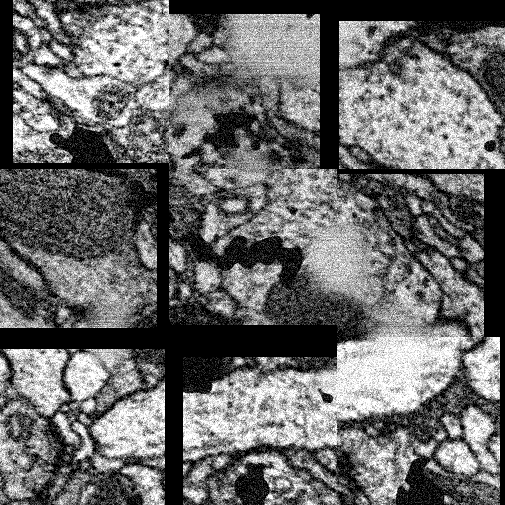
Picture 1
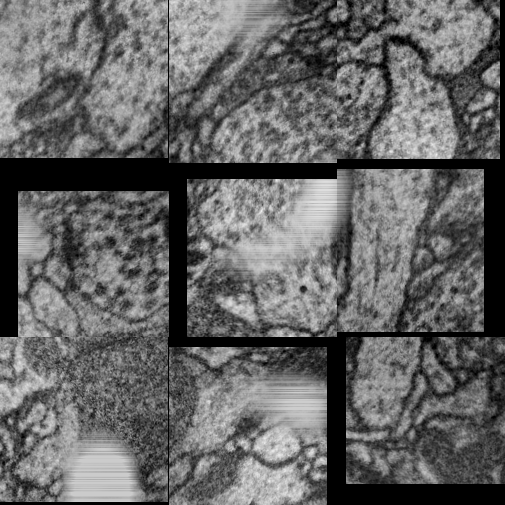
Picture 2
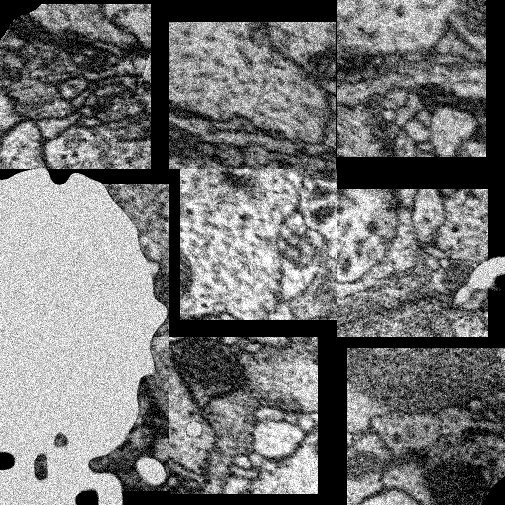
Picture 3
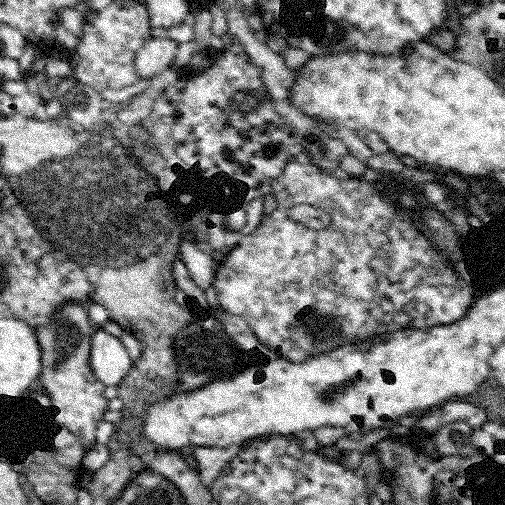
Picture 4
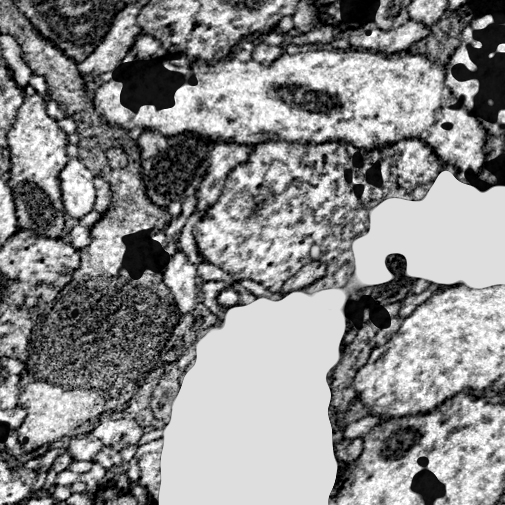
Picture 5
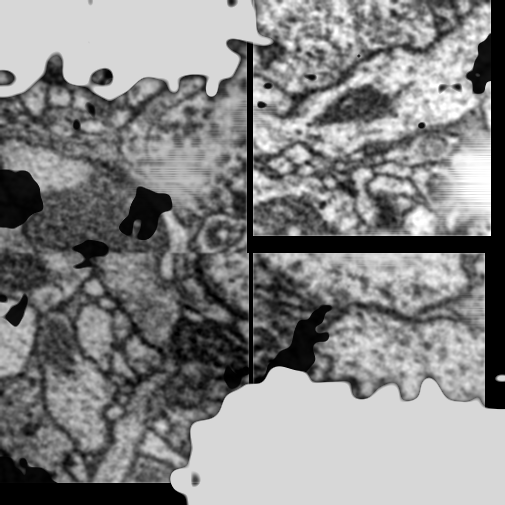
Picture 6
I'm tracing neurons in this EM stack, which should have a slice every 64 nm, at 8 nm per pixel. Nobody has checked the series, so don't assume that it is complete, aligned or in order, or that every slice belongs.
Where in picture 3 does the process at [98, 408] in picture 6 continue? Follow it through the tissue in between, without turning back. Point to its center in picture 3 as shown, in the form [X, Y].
[356, 472]

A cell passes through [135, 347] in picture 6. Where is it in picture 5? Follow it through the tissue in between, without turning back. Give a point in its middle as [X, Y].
[116, 157]

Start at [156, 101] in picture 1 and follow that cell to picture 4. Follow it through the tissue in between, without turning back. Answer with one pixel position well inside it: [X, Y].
[159, 55]

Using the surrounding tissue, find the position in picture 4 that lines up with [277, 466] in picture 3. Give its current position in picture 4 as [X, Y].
[88, 382]

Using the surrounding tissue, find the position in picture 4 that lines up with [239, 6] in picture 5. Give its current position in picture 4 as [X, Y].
[313, 480]

